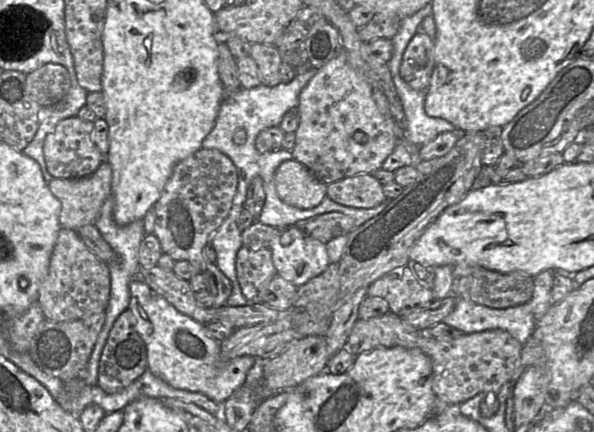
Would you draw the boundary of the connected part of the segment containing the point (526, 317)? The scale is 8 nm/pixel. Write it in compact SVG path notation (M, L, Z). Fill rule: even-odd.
M457 298L453 311L441 322L463 334L500 329L524 345L535 329L530 302L506 309L495 309Z

